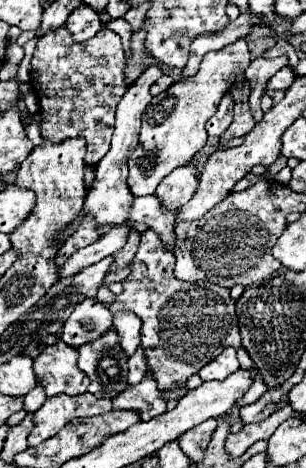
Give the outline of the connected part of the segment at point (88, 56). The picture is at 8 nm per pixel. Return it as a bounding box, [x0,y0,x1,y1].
[31,27,127,165]

